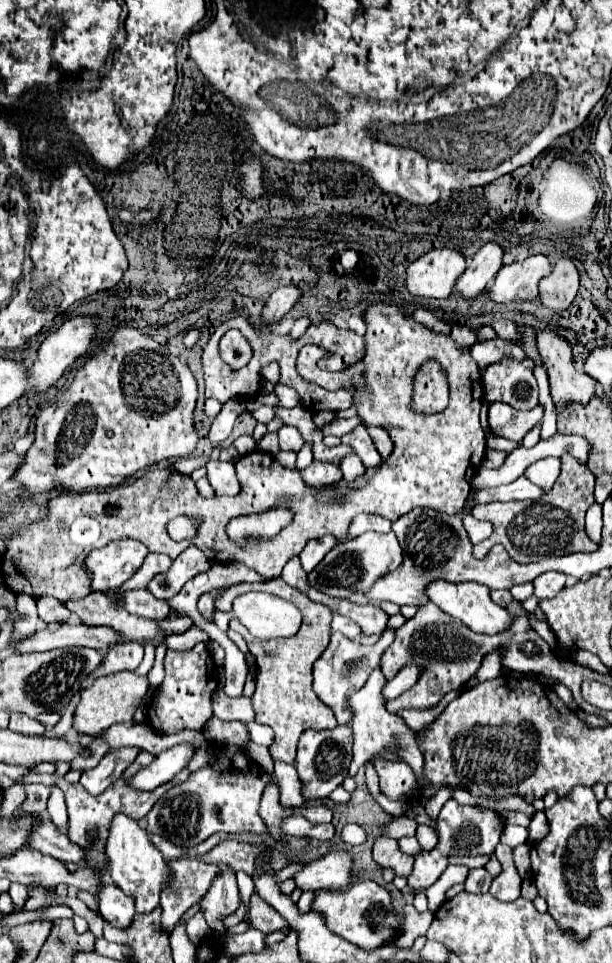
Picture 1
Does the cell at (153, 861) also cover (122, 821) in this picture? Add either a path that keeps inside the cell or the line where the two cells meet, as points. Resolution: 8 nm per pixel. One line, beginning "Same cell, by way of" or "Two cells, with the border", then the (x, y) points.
Same cell, by way of (130, 848)

